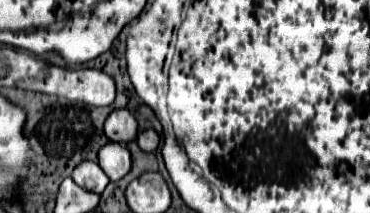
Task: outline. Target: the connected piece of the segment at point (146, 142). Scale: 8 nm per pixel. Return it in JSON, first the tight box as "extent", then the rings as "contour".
{"extent":[135,129,159,151],"contour":[[[145,129],[145,131],[137,133],[135,141],[137,141],[139,149],[143,149],[143,151],[155,151],[157,145],[159,145],[159,135],[157,135],[155,129]]]}

